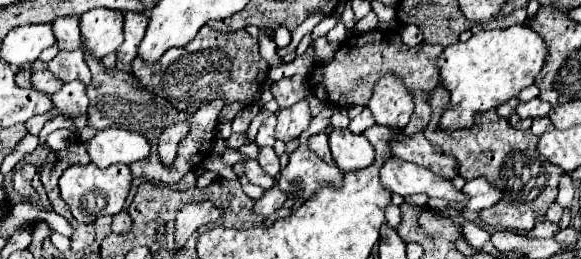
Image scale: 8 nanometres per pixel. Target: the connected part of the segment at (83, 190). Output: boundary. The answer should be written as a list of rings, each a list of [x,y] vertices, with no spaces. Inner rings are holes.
[[[73,164],[59,178],[59,190],[61,190],[61,198],[67,202],[73,218],[77,222],[91,224],[99,216],[115,216],[121,212],[121,208],[127,200],[127,194],[131,190],[131,180],[133,180],[131,170],[129,170],[129,166],[123,166],[123,164],[115,164],[107,170],[101,170],[95,164],[85,164],[85,166]]]

